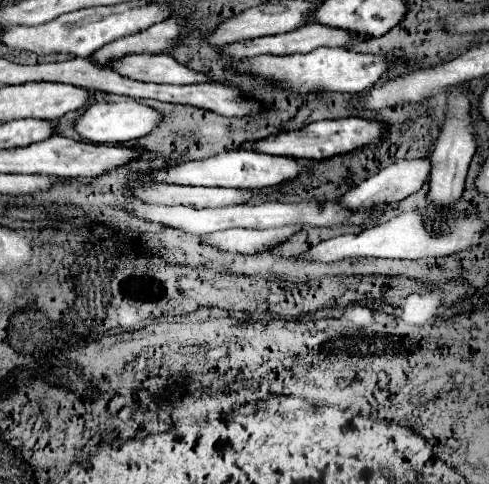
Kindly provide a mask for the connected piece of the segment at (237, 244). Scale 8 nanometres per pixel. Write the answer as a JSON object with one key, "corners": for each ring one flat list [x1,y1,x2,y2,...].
{"corners":[[279,227,279,229,227,229,227,231,217,231,211,235,205,235,205,243,213,245,221,251,231,251,231,253,257,253,263,249,269,249,273,245,279,245,293,233,301,231,299,227]]}

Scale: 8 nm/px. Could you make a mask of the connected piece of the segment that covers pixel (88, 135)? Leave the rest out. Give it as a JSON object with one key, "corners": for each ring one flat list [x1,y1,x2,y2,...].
{"corners":[[129,99,121,103,95,103,87,107,85,115,77,117,75,129,83,141,91,141,91,139,129,139,131,141,131,139,145,137,145,133,151,133,151,129,155,129,155,125,161,125,161,123,163,123,163,113,159,113,157,109,145,103]]}

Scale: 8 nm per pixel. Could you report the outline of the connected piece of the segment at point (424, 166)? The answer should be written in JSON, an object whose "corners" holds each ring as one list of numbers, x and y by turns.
{"corners":[[399,159,365,179,361,185,347,191,341,201,353,209,365,209,377,203,395,203,411,193,417,193,431,175,431,161,427,159]]}

